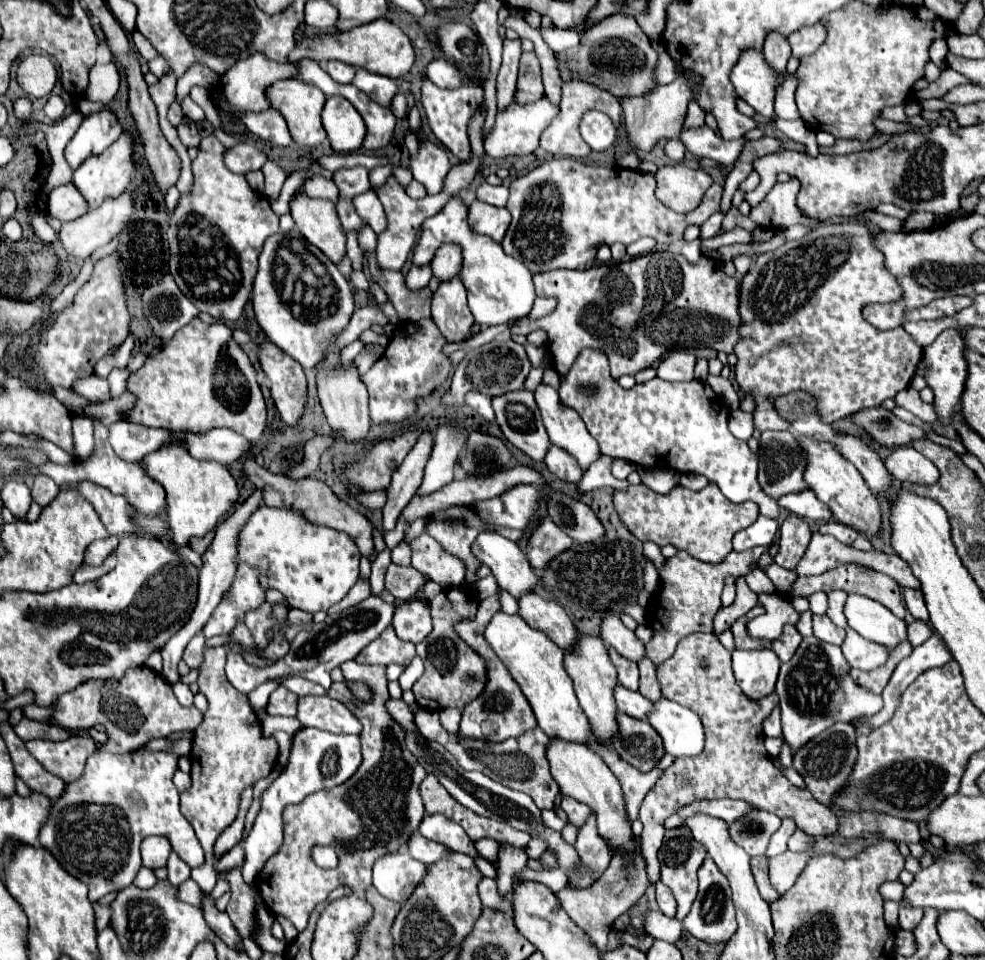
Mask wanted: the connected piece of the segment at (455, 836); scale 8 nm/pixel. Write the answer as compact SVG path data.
M427 814L419 826L419 832L435 840L439 844L445 844L457 852L465 852L469 856L477 856L473 842L463 834L463 828L457 822L451 822L449 818L443 818L441 814Z

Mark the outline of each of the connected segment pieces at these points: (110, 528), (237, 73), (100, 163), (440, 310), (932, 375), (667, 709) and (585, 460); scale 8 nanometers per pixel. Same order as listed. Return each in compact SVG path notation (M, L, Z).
M75 482L73 490L93 504L95 512L99 514L109 534L125 534L125 532L139 530L131 522L131 514L135 510L127 504L123 496L115 496L107 488L95 486L93 482Z
M253 54L247 60L239 60L227 74L219 76L221 96L235 106L235 110L263 112L269 108L265 100L265 88L277 80L291 78L293 66L283 66L267 60L263 54Z
M121 134L119 140L115 140L103 154L99 156L91 156L83 162L83 166L79 166L73 172L73 184L81 190L89 210L99 208L103 204L103 200L107 198L117 198L119 194L123 194L129 184L131 184L131 174L133 174L133 160L131 160L131 138L127 134Z
M459 276L451 278L451 282L439 284L437 292L433 294L431 316L449 342L461 342L469 336L475 320L469 312L465 286Z
M945 330L935 338L933 344L923 348L925 382L935 394L933 406L935 406L935 412L939 416L937 422L941 426L951 426L953 416L957 412L955 406L959 404L959 398L961 398L961 392L963 392L963 384L965 384L965 378L967 378L967 362L963 358L963 350L965 350L965 342L963 342L959 330Z
M659 698L659 702L653 702L653 706L655 706L655 710L651 710L651 714L647 714L647 722L663 738L665 750L673 756L697 756L703 750L703 740L705 740L699 716L667 698Z
M539 384L539 388L535 390L535 400L541 410L543 424L547 428L551 442L567 450L577 460L579 468L587 472L589 466L595 460L599 460L601 454L599 454L599 444L595 442L595 438L591 438L579 414L563 406L557 390L545 384Z

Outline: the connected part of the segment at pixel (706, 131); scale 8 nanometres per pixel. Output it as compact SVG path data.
M701 126L701 128L693 128L693 130L683 130L679 134L681 142L685 144L685 148L689 152L693 152L697 158L711 158L721 162L723 166L733 166L733 162L737 160L741 146L743 146L743 138L739 140L725 140L721 136L717 136L711 128Z

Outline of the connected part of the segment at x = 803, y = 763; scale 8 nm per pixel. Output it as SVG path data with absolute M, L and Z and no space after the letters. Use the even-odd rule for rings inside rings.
M839 722L831 728L827 728L823 734L817 734L811 742L807 742L807 746L801 746L795 752L793 768L803 776L809 792L821 804L829 804L831 798L841 790L843 782L847 780L851 766L855 764L855 758L857 758L855 736L857 736L857 732L853 730L853 726Z

